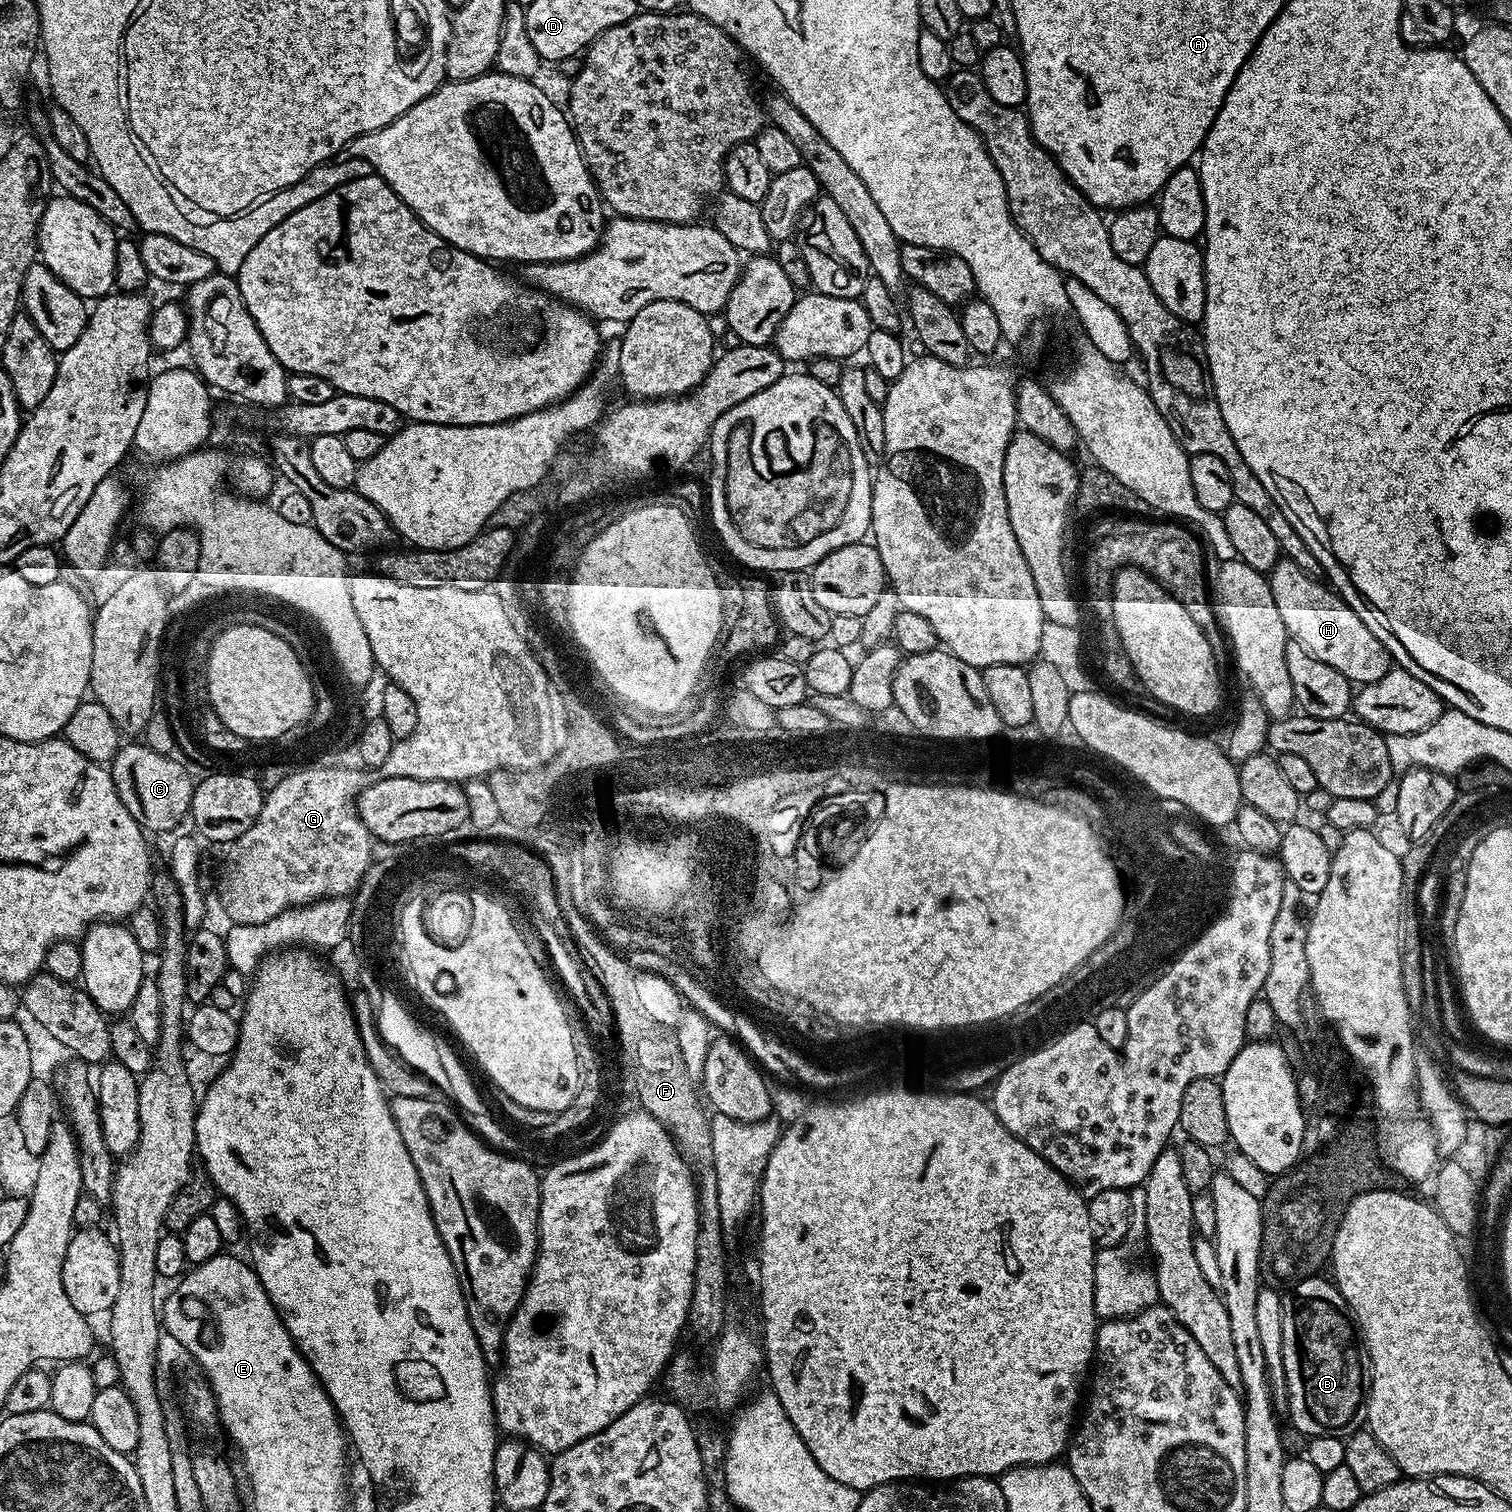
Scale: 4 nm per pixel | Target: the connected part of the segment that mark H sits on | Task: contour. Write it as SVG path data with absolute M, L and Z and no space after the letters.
M1281 558L1273 566L1268 576L1268 585L1274 594L1274 606L1278 606L1278 615L1282 618L1289 637L1297 640L1306 650L1310 650L1310 654L1314 654L1314 658L1322 658L1322 662L1326 662L1326 666L1334 666L1334 670L1338 670L1338 674L1351 680L1353 685L1363 686L1370 682L1378 682L1378 678L1385 676L1388 669L1393 667L1392 657L1388 655L1382 642L1378 642L1378 638L1374 638L1374 634L1370 634L1370 630L1366 630L1366 622L1362 622L1362 618L1358 618L1358 614L1354 614L1354 610L1340 597L1339 592L1333 590L1327 583L1324 583L1325 585L1320 583L1324 582L1317 577L1307 576L1290 559Z

